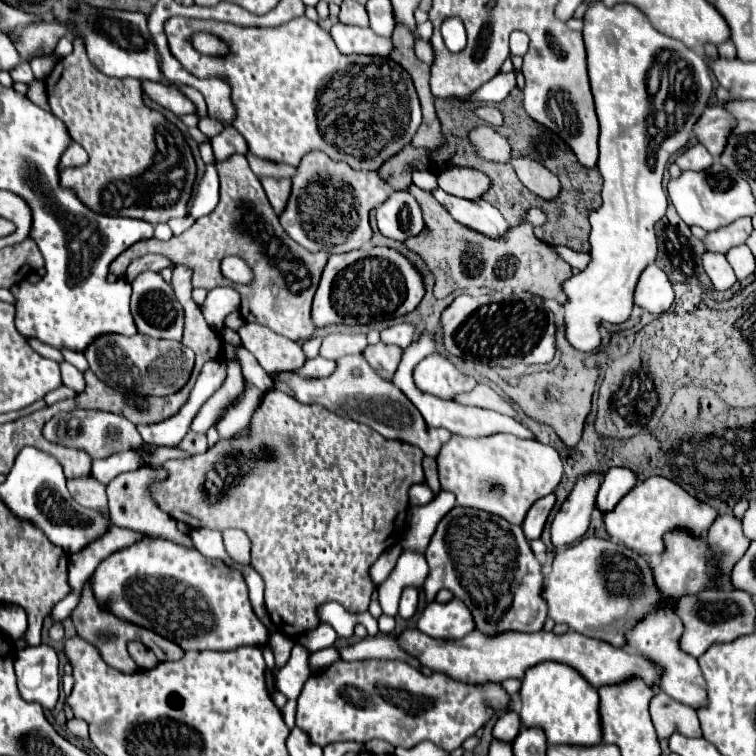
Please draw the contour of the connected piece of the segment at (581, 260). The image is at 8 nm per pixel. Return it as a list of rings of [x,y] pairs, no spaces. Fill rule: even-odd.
[[[554,248],[572,268],[576,268],[576,270],[584,270],[586,266],[588,266],[588,262],[590,262],[590,254],[578,254],[578,252],[574,252],[574,250],[570,250],[570,248]]]

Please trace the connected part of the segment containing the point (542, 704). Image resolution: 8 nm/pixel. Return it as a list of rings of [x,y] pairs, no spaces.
[[[540,662],[534,668],[526,670],[520,688],[522,698],[522,726],[532,728],[538,726],[546,732],[548,744],[578,744],[578,746],[594,746],[602,742],[602,724],[598,712],[598,690],[588,684],[586,678],[568,664],[560,662]]]

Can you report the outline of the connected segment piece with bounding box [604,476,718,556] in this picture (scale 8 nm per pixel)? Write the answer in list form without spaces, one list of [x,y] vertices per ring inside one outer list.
[[[652,476],[644,482],[638,482],[608,514],[604,514],[604,526],[606,532],[624,542],[630,550],[636,550],[638,554],[644,556],[658,556],[664,552],[662,536],[674,528],[686,528],[692,534],[704,534],[710,524],[716,520],[718,512],[690,496],[684,488],[680,488],[676,482],[662,478],[662,476]]]

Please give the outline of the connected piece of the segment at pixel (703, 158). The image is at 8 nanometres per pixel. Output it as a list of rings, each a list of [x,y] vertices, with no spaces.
[[[696,144],[696,146],[688,148],[684,154],[680,154],[676,158],[676,164],[680,166],[680,170],[700,172],[700,170],[710,168],[714,164],[714,158],[708,154],[708,150],[702,144]]]

